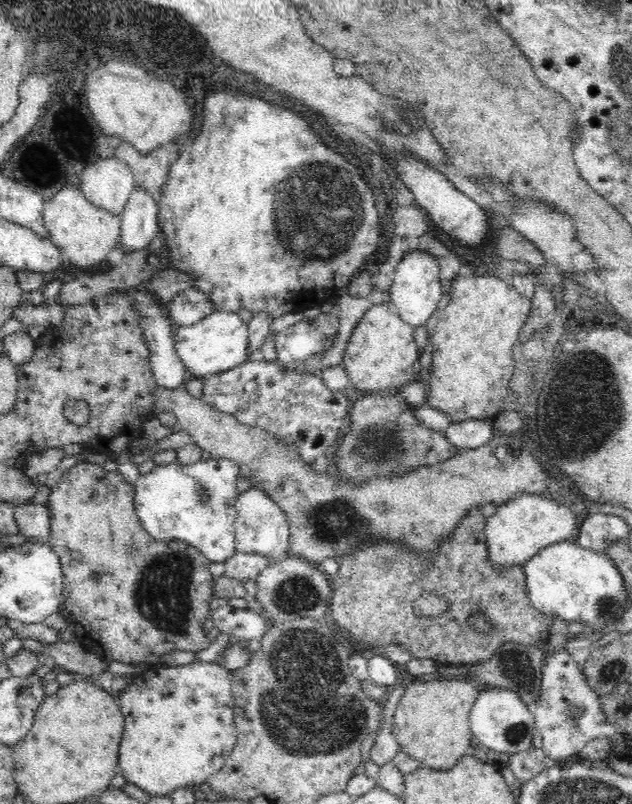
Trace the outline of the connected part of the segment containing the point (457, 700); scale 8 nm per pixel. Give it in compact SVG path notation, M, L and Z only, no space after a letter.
M468 678L457 680L431 680L422 682L416 680L405 688L404 696L398 703L397 710L393 717L392 733L399 744L399 750L415 758L420 766L432 770L450 770L464 755L470 753L471 741L474 736L469 724L470 712L476 702L482 687L477 682Z

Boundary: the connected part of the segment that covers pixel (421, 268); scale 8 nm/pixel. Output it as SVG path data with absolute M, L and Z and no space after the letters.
M412 248L400 259L396 265L395 277L390 288L391 301L395 304L400 320L416 328L426 324L428 318L432 318L440 302L440 296L442 296L440 273L436 257L420 249Z

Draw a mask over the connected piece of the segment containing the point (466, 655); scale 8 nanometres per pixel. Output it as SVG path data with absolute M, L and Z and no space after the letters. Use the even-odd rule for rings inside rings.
M472 508L462 518L460 524L452 530L452 536L446 542L440 542L440 552L430 556L424 564L424 558L416 556L410 550L404 550L394 542L378 542L374 550L360 550L358 554L338 558L338 574L330 578L333 594L329 608L328 622L350 636L368 642L374 647L386 649L390 644L399 643L408 647L414 658L430 658L438 666L458 666L482 663L494 657L499 647L507 643L543 647L549 638L549 629L555 619L534 609L527 594L526 574L521 566L508 566L498 570L490 562L488 545L485 537L487 518L480 509ZM422 594L435 594L449 602L449 610L440 617L425 618L415 614L414 602ZM482 613L492 625L492 630L476 631L468 627L471 615Z

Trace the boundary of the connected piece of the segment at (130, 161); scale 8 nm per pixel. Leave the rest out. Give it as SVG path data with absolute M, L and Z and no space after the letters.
M124 141L116 148L118 162L130 168L135 187L145 188L150 194L158 193L168 181L169 171L179 155L179 146L167 143L150 154L140 154L132 144Z

